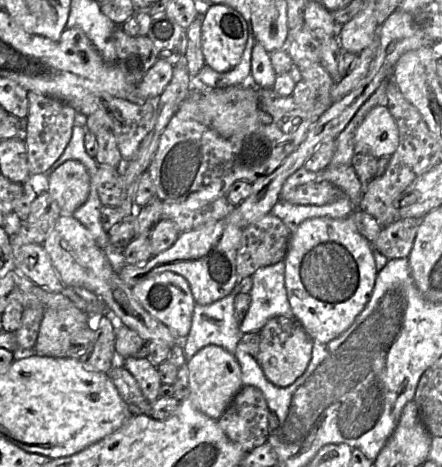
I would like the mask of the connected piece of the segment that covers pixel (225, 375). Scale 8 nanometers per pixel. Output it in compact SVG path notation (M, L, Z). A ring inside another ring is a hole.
M207 345L185 363L189 372L189 398L194 407L218 420L242 388L241 369L234 355L217 345Z

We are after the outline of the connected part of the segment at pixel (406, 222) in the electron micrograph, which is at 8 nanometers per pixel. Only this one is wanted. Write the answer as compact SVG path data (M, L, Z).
M405 218L383 227L373 244L385 257L390 259L407 258L414 245L414 240L421 219Z

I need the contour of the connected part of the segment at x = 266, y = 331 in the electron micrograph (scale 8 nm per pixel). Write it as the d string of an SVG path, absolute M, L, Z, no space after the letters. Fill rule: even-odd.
M275 316L260 329L259 352L256 362L266 379L284 388L291 385L306 370L312 356L313 340L294 317Z

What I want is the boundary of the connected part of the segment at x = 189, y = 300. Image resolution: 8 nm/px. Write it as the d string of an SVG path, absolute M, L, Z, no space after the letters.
M171 271L152 276L131 288L134 297L154 318L166 325L179 339L184 341L191 328L195 302L187 280Z

